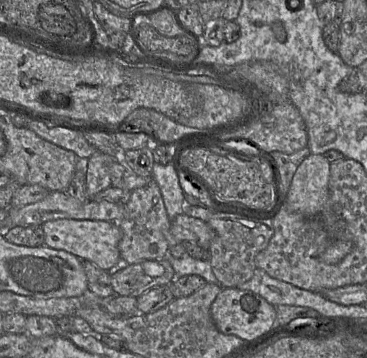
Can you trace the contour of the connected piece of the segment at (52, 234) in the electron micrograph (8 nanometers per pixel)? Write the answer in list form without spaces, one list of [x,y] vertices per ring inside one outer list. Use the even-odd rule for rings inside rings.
[[[56,219],[42,225],[45,244],[49,248],[64,250],[77,256],[80,260],[88,260],[105,271],[122,264],[118,244],[122,233],[117,223],[100,220]]]

